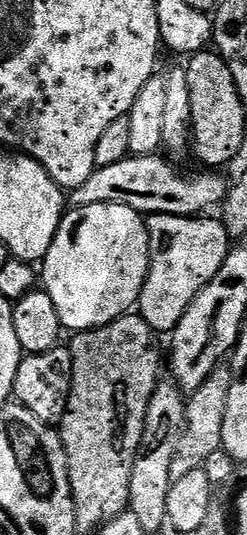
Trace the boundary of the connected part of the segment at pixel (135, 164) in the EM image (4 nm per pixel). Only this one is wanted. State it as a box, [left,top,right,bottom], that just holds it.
[70,153,228,218]

